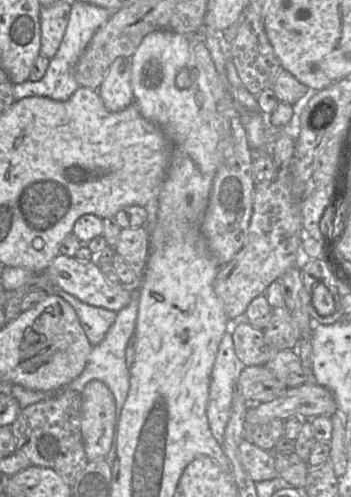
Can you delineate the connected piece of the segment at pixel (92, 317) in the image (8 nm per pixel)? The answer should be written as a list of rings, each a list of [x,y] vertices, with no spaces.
[[[58,286],[53,294],[63,298],[73,307],[89,342],[92,346],[98,345],[114,323],[117,312],[83,303]]]

